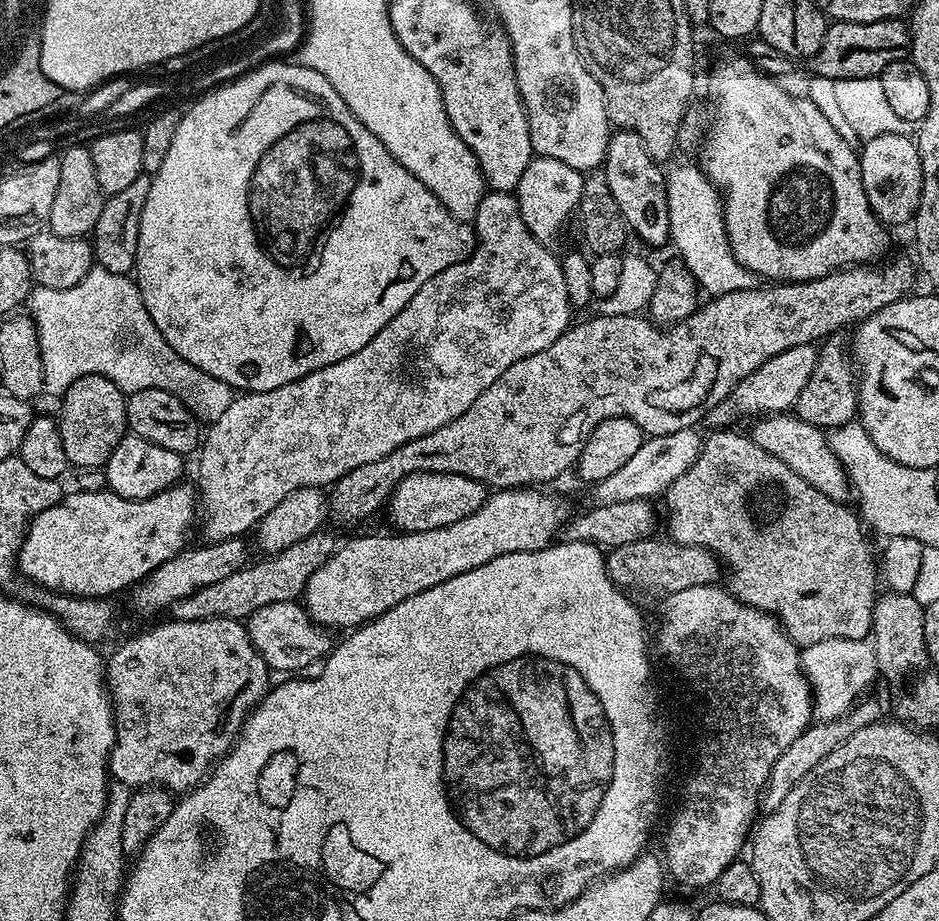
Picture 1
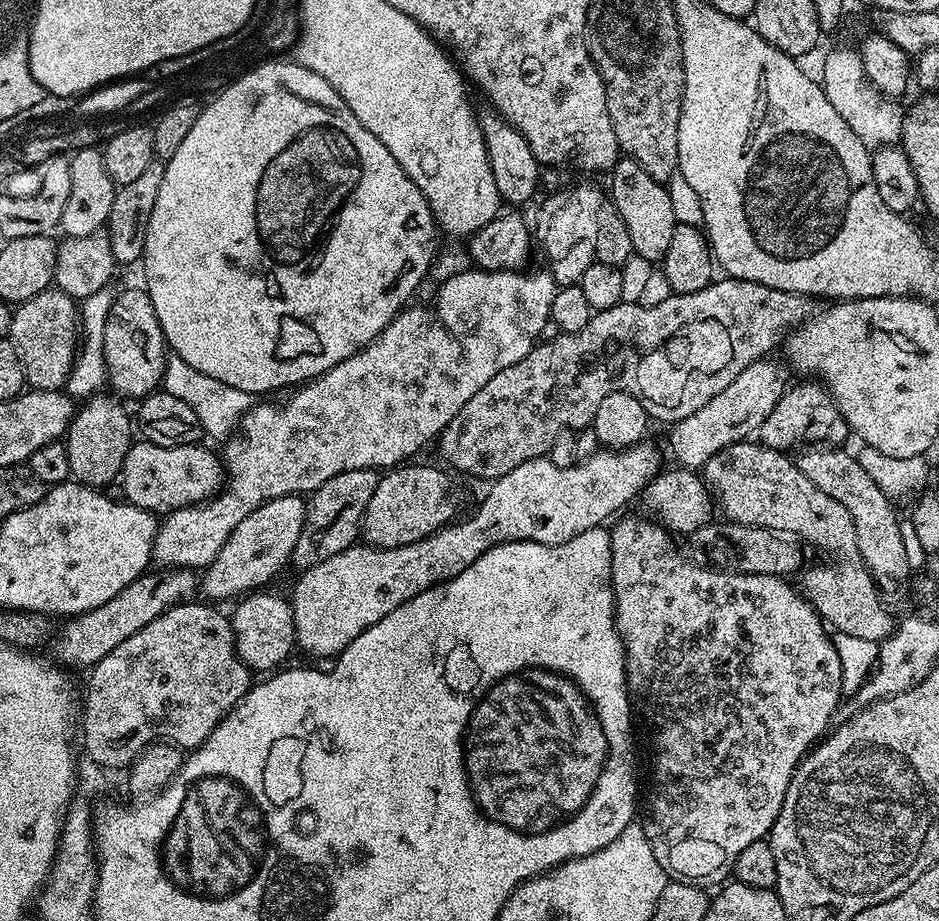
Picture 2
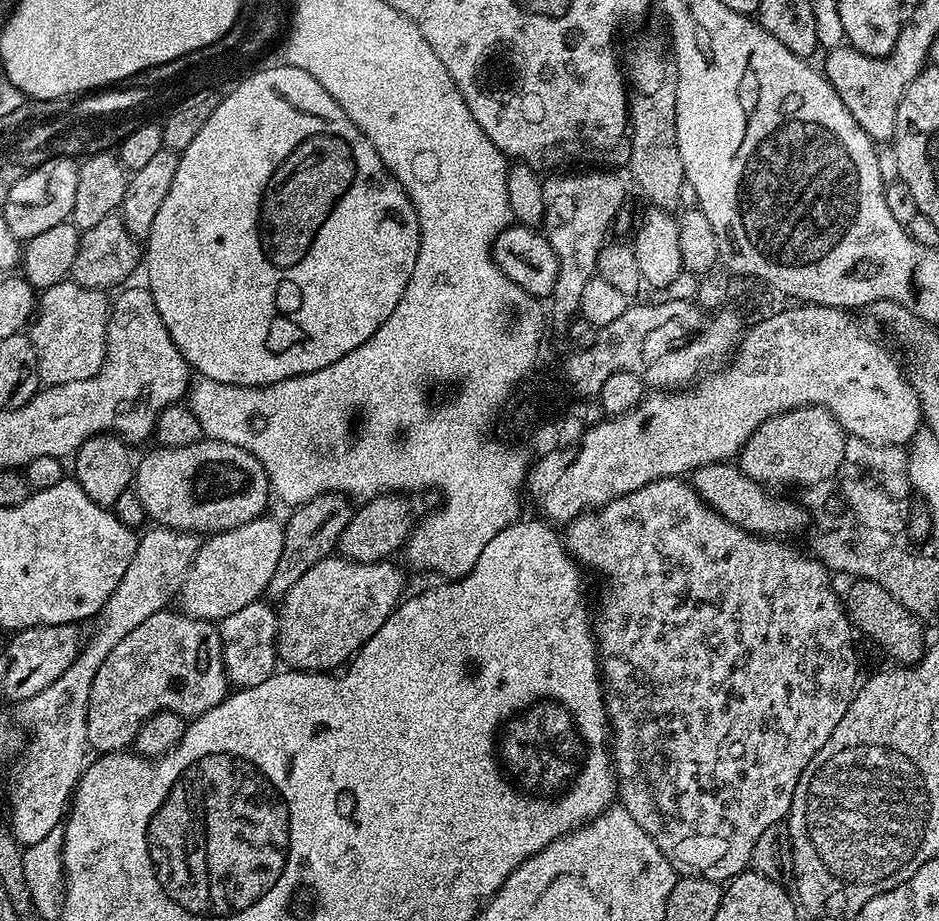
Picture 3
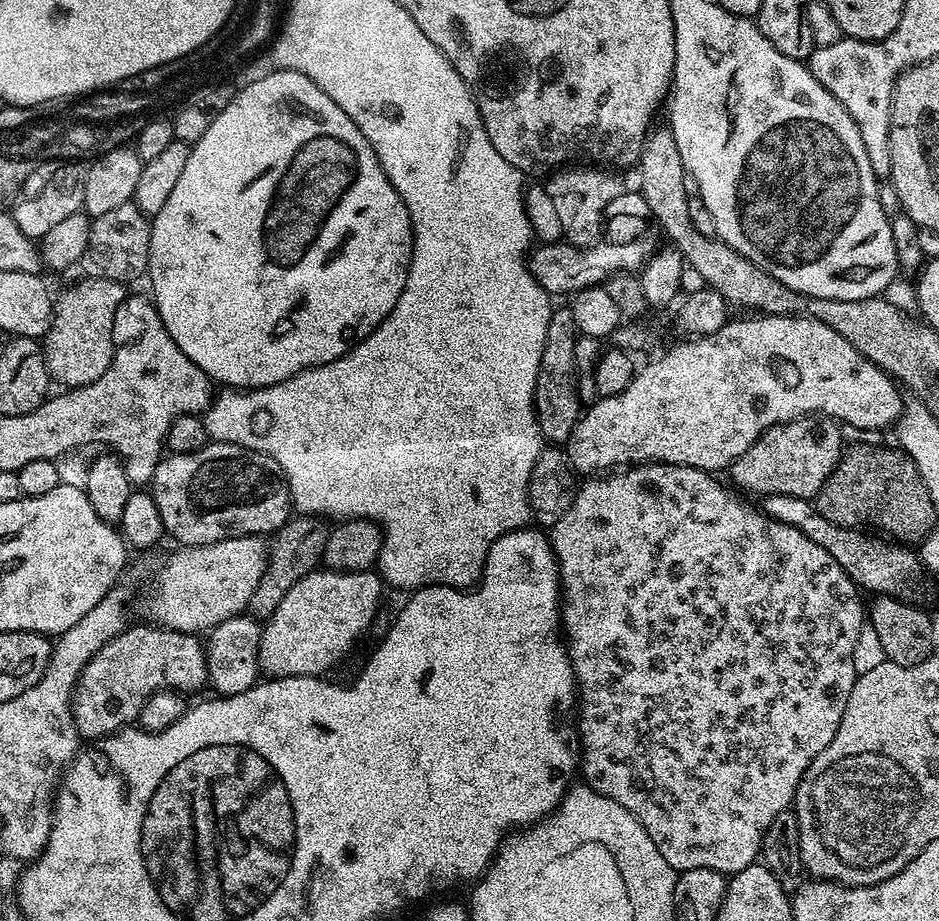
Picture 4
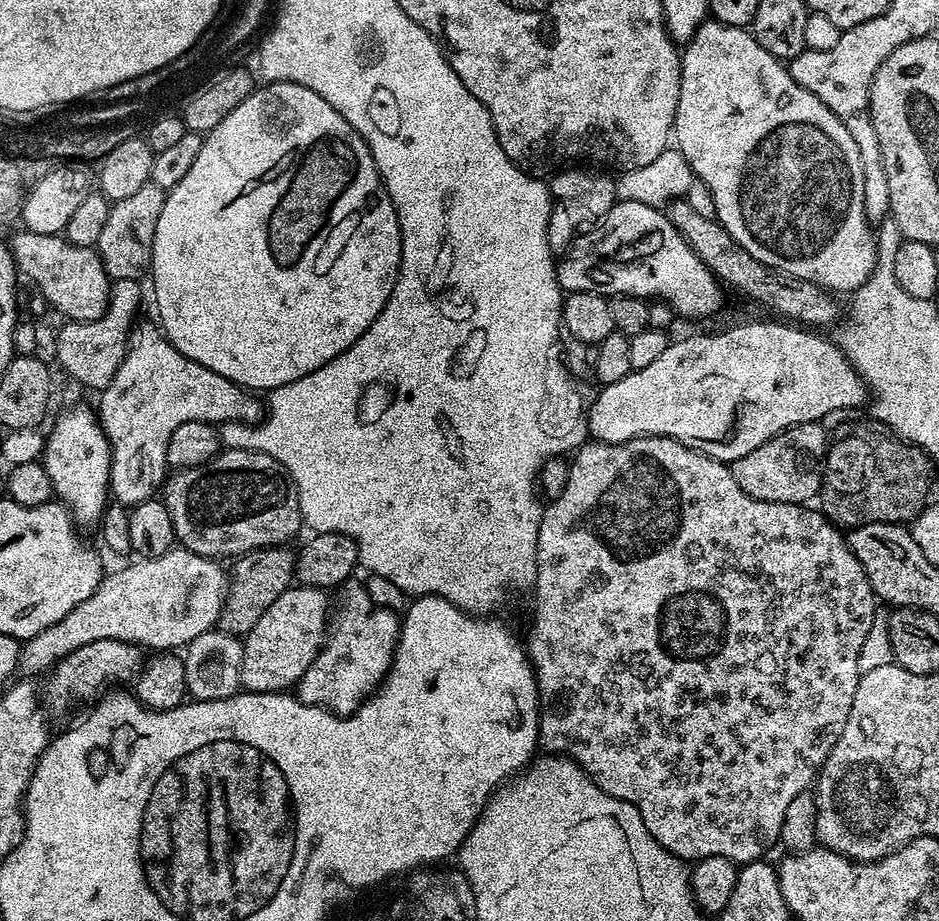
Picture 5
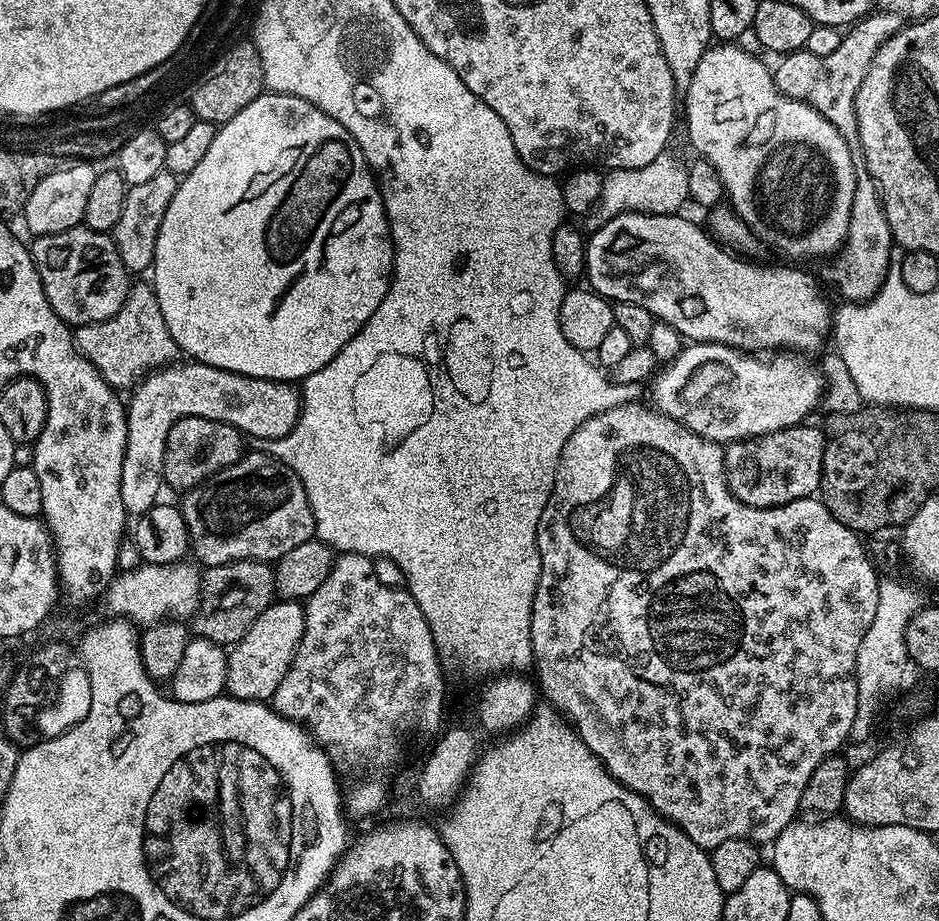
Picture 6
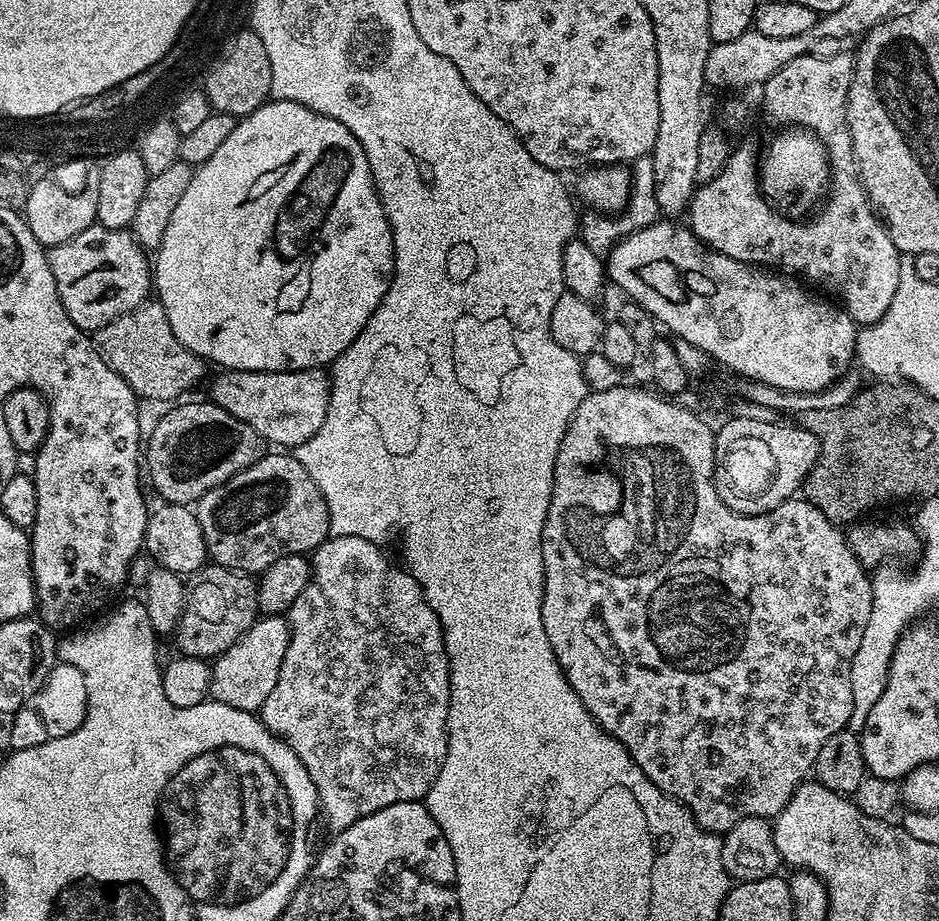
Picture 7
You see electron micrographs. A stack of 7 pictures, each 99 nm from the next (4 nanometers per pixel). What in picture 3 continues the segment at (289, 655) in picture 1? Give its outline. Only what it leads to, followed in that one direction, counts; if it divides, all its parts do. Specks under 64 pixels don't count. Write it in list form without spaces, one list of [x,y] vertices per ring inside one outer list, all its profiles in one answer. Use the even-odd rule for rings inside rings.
[[[263,599],[256,600],[250,606],[242,606],[242,610],[219,621],[222,658],[229,685],[235,686],[237,689],[258,686],[262,682],[266,682],[266,678],[270,678],[273,672],[277,671],[277,623],[277,609]]]

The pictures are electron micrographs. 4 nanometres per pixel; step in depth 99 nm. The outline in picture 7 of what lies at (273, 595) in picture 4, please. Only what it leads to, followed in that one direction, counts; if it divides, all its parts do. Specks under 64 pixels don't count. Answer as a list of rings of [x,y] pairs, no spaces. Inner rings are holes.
[[[209,563],[195,573],[187,585],[184,609],[174,631],[179,655],[211,661],[234,646],[258,619],[256,585],[249,573],[234,572],[220,564]]]

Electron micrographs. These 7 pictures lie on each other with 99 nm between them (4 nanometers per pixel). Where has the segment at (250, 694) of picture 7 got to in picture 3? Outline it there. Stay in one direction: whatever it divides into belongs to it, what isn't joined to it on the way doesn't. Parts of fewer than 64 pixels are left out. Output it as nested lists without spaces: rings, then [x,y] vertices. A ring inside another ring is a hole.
[[[333,554],[318,562],[318,566],[310,566],[310,570],[306,570],[306,574],[302,574],[302,578],[298,578],[294,586],[290,586],[278,608],[276,654],[279,663],[297,672],[321,674],[331,673],[331,668],[339,669],[347,665],[396,609],[405,595],[403,592],[404,576],[392,562],[363,564]]]

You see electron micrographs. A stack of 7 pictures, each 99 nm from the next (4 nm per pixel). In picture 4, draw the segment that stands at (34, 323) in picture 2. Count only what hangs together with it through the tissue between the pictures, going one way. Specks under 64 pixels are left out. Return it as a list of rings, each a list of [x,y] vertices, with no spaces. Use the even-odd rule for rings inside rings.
[[[80,278],[61,296],[57,295],[52,309],[49,330],[42,337],[44,361],[48,375],[65,389],[81,388],[106,374],[112,361],[114,345],[114,314],[122,306],[126,295],[125,285],[118,280]]]

